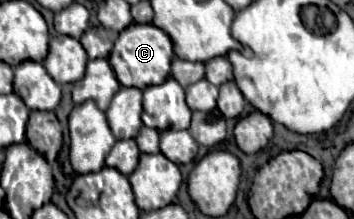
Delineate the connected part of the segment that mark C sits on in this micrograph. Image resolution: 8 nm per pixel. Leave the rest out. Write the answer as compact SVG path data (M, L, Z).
M131 24L119 32L115 48L109 56L109 64L113 66L115 76L123 86L133 86L143 90L153 84L163 84L169 78L173 56L175 54L171 38L161 28L155 28L153 24Z

